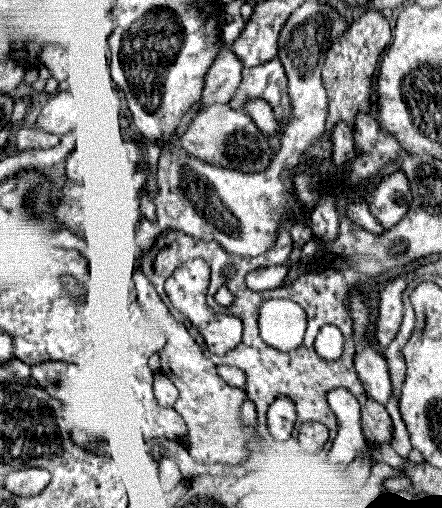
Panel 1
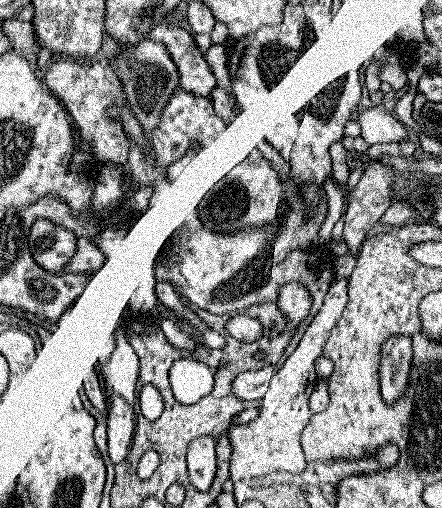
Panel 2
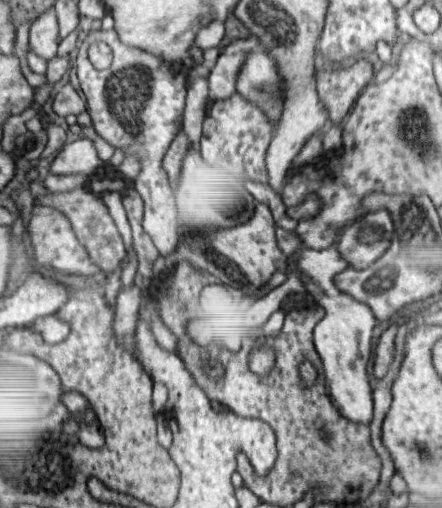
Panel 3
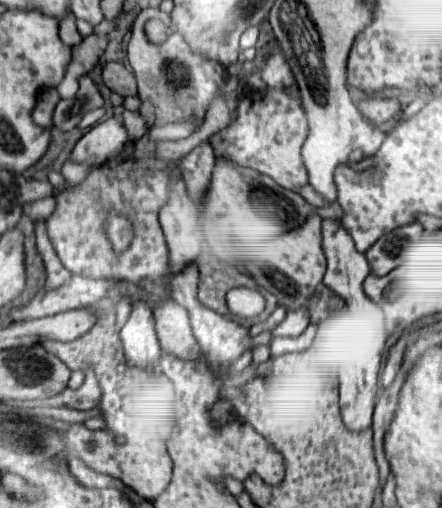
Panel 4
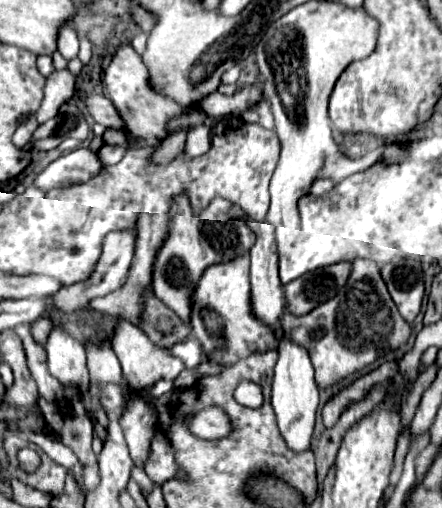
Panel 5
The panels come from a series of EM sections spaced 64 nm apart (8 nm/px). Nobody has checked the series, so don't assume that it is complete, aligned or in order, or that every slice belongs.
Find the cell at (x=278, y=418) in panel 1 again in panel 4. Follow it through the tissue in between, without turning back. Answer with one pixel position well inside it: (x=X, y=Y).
(x=199, y=454)

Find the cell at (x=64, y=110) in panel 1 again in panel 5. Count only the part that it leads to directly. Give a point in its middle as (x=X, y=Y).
(x=74, y=168)

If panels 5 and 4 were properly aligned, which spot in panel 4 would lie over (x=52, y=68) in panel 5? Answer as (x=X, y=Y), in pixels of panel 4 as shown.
(x=74, y=40)

